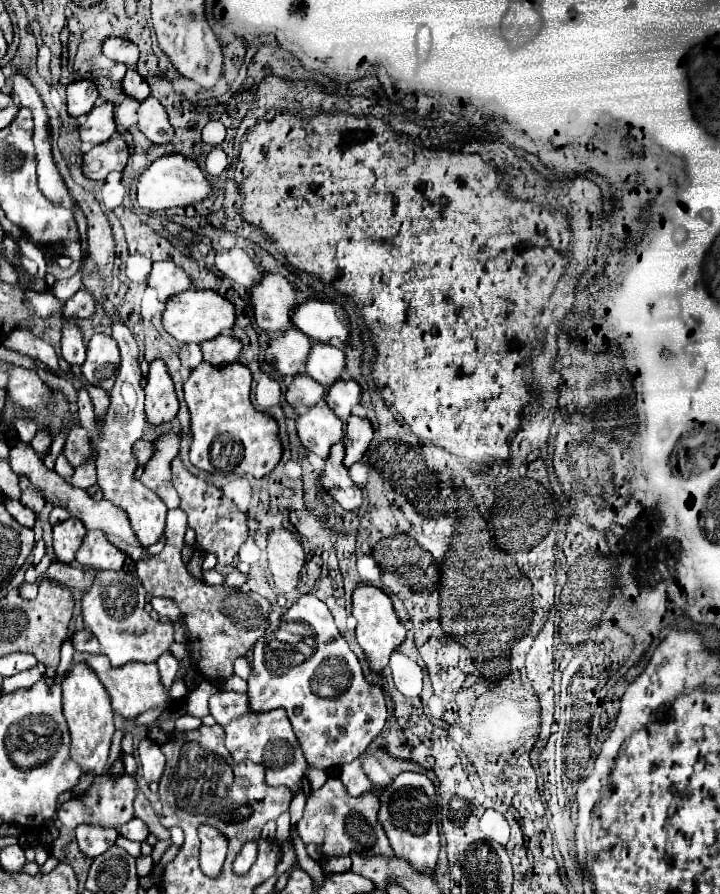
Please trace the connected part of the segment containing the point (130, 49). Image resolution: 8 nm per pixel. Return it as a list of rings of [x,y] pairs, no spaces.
[[[110,37],[104,41],[102,45],[102,51],[108,59],[112,61],[118,61],[118,63],[124,63],[126,67],[136,67],[138,65],[138,59],[140,59],[140,51],[138,47],[128,41],[128,39],[122,39],[122,37]]]

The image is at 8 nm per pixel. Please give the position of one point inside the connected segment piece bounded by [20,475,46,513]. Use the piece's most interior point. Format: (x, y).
(31, 497)

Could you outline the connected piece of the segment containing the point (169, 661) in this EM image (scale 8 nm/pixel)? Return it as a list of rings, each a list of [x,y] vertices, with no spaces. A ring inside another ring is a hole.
[[[166,651],[166,653],[160,655],[160,659],[156,663],[158,663],[158,669],[160,669],[160,675],[162,675],[164,685],[170,687],[172,681],[174,681],[174,677],[176,677],[176,669],[178,669],[176,657],[170,651]]]

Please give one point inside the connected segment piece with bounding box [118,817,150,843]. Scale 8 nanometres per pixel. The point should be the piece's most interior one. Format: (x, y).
(136, 830)

